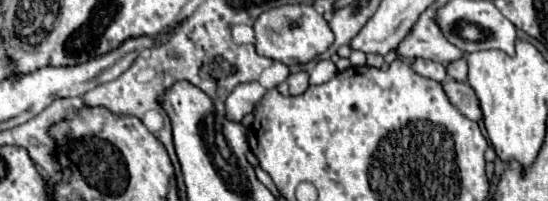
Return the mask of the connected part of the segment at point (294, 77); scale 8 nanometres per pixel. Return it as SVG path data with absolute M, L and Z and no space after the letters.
M296 72L296 74L290 74L286 78L286 82L282 86L278 86L278 90L282 94L290 94L290 96L298 96L302 94L304 90L308 88L308 74L306 72Z

